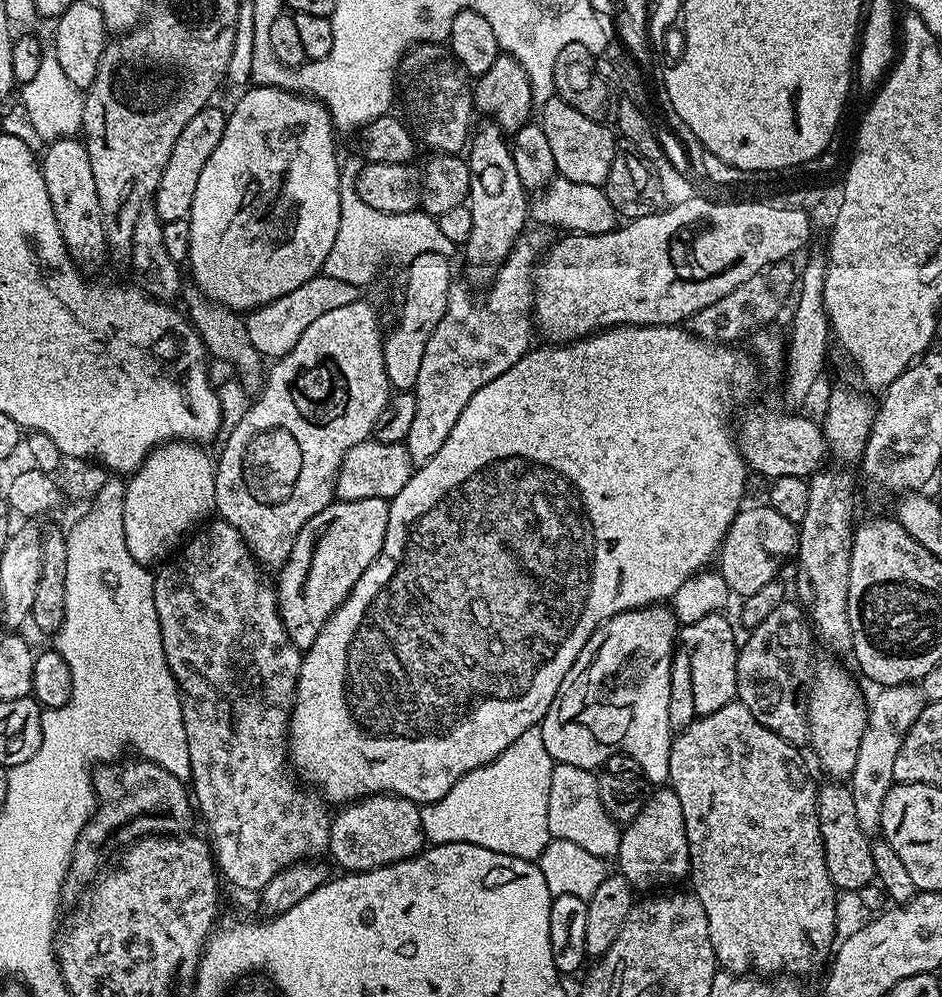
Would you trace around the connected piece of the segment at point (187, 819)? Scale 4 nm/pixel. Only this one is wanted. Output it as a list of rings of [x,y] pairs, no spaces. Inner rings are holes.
[[[131,759],[101,763],[92,773],[92,785],[99,803],[74,846],[66,881],[69,889],[80,890],[91,885],[94,879],[92,868],[101,867],[100,851],[107,846],[111,836],[117,836],[123,842],[135,842],[146,836],[175,836],[191,829],[188,827],[192,824],[194,804],[185,781],[154,762]]]

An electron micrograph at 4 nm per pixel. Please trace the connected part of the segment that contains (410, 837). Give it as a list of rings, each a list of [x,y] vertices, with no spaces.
[[[376,793],[372,796],[361,797],[351,804],[343,805],[332,816],[331,838],[328,839],[329,855],[333,856],[340,870],[345,873],[365,872],[378,869],[394,862],[408,860],[423,851],[426,841],[422,828],[421,807],[410,799],[394,796],[392,793]]]

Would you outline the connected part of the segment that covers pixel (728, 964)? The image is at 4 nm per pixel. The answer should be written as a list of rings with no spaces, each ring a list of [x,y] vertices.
[[[733,702],[722,706],[722,710],[714,710],[714,714],[706,714],[705,716],[697,716],[690,726],[686,726],[680,732],[675,733],[670,746],[670,766],[668,767],[667,783],[671,789],[676,792],[679,805],[682,806],[682,818],[685,819],[686,838],[689,840],[689,866],[690,879],[692,878],[691,891],[702,902],[702,910],[706,910],[706,918],[708,919],[708,929],[710,930],[710,946],[714,946],[714,954],[716,955],[716,963],[723,971],[735,972],[737,974],[796,974],[792,972],[808,972],[815,966],[816,960],[827,961],[830,953],[834,948],[836,936],[836,896],[838,897],[838,889],[836,884],[830,878],[830,870],[826,870],[826,854],[822,846],[822,834],[818,826],[818,810],[816,809],[816,793],[818,791],[817,781],[812,781],[808,777],[808,772],[804,769],[804,760],[800,757],[801,749],[795,744],[786,742],[782,738],[778,738],[778,734],[774,734],[770,730],[766,730],[766,726],[762,726],[762,722],[758,722],[758,718],[754,718],[754,714],[750,714],[750,710],[746,710],[746,706],[739,702]]]

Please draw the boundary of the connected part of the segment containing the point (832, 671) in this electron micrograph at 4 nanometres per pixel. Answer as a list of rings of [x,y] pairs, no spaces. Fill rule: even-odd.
[[[824,664],[815,669],[808,693],[808,739],[816,751],[816,760],[832,778],[851,777],[858,762],[858,746],[868,725],[870,708],[852,676],[836,664]]]

